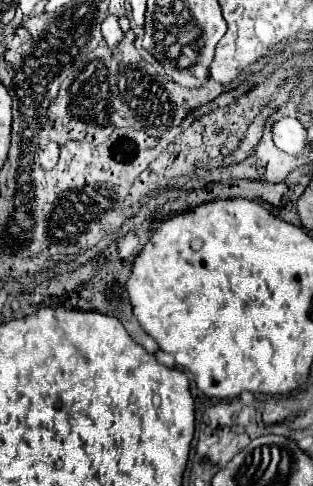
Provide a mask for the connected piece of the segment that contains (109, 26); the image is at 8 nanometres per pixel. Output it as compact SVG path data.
M107 16L103 20L103 24L101 24L101 32L103 32L103 38L105 38L109 48L115 48L123 38L123 32L119 28L119 18L117 16Z

